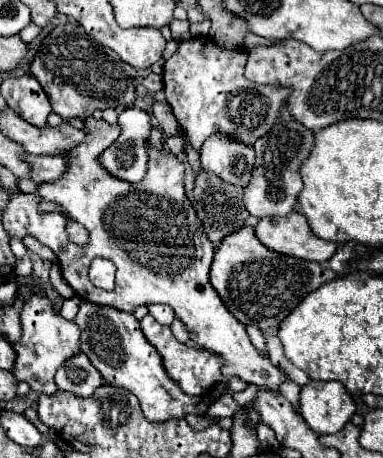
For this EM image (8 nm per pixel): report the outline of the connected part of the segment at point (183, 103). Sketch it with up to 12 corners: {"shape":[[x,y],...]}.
{"shape":[[207,37],[165,61],[167,103],[199,149],[213,131],[253,145],[285,105],[249,83],[245,51]]}

